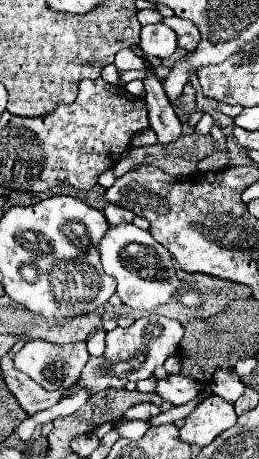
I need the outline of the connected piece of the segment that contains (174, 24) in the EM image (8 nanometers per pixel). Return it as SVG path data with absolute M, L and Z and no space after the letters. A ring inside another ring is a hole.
M171 16L171 18L163 18L163 22L165 22L171 30L175 30L175 34L177 34L177 44L179 44L187 54L191 54L191 52L197 50L197 44L199 44L201 36L199 36L199 30L197 30L189 20Z

